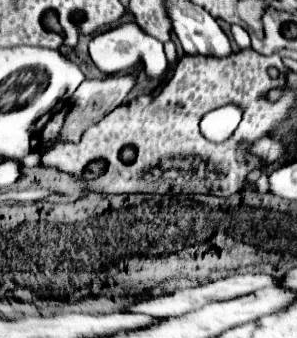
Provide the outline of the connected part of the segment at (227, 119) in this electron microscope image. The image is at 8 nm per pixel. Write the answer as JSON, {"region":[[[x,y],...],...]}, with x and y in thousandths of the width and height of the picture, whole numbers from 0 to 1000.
{"region":[[[761,308],[680,343],[673,391],[714,420],[747,420],[768,402],[781,402],[808,355],[815,355],[815,320],[795,308]]]}

